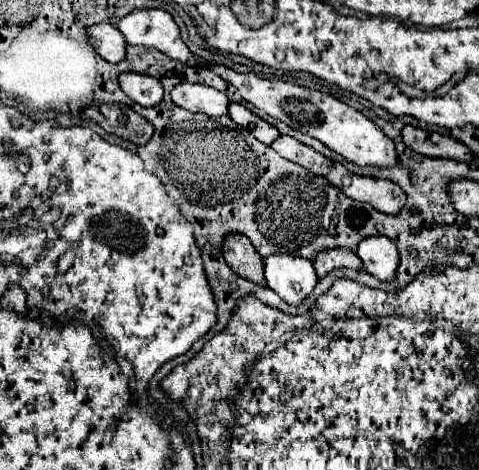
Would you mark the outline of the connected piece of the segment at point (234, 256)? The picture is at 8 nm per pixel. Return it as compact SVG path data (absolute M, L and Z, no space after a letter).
M228 234L222 244L222 256L226 264L242 278L256 284L266 284L264 262L244 234Z

